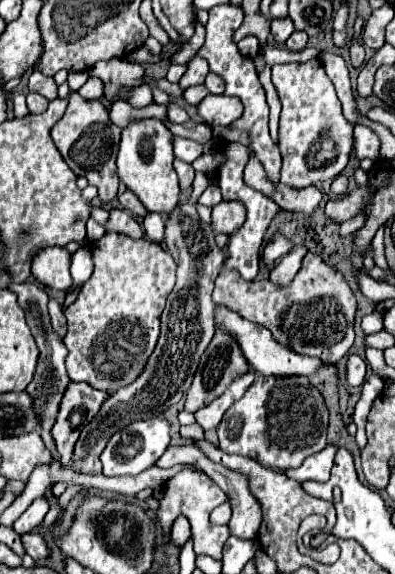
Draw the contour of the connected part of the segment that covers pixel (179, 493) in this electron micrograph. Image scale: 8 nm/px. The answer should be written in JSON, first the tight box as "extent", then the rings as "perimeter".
{"extent":[154,469,230,557],"perimeter":[[[188,469],[180,471],[174,479],[170,479],[170,481],[164,485],[164,495],[162,495],[162,499],[160,499],[158,509],[154,511],[156,521],[158,521],[158,525],[160,525],[162,531],[164,531],[164,545],[170,541],[170,531],[172,531],[172,523],[176,521],[176,517],[178,517],[178,515],[184,515],[184,517],[190,521],[190,527],[192,527],[194,553],[196,553],[196,555],[208,555],[208,557],[214,555],[218,547],[220,547],[220,549],[224,547],[224,543],[226,543],[226,539],[230,537],[230,533],[228,533],[228,527],[226,527],[226,525],[222,525],[222,527],[210,525],[208,517],[210,517],[210,513],[212,513],[218,505],[222,505],[224,501],[226,501],[226,493],[224,493],[208,475],[204,475],[204,473],[194,473],[194,471],[188,471]]]}

